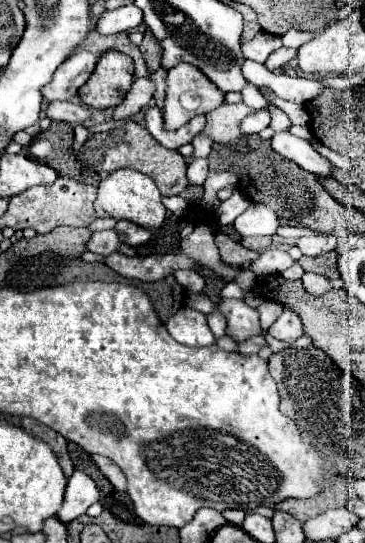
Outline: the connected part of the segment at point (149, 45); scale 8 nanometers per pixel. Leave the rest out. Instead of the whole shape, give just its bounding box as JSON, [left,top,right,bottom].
[140,30,162,70]

